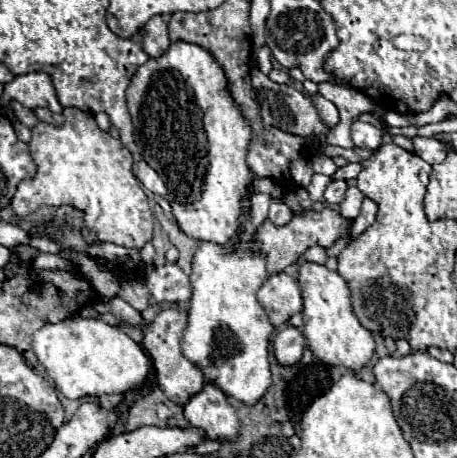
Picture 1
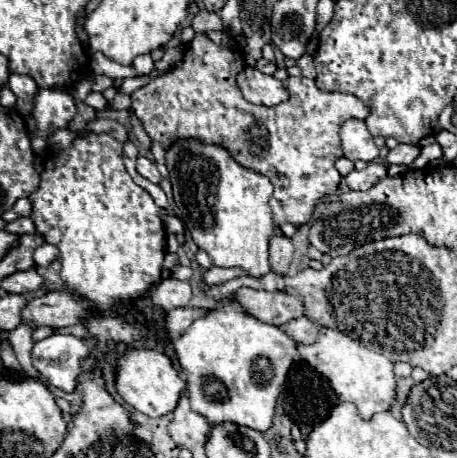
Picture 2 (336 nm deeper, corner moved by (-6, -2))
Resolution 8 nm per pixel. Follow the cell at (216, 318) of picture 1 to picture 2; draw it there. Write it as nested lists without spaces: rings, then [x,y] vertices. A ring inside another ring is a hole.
[[[227,298],[225,302],[221,302],[219,308],[209,310],[205,318],[195,320],[183,332],[183,336],[175,340],[177,358],[187,380],[191,410],[199,412],[211,426],[231,422],[259,432],[269,430],[273,424],[273,412],[278,396],[286,383],[287,372],[293,364],[293,358],[297,354],[295,346],[297,344],[283,330],[247,316],[235,300]]]

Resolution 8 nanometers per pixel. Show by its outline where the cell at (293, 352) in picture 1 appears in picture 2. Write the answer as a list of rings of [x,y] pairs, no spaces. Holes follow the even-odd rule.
[[[307,316],[295,318],[285,326],[287,336],[291,336],[297,344],[313,344],[317,340],[319,334],[319,326],[315,322],[311,322]]]

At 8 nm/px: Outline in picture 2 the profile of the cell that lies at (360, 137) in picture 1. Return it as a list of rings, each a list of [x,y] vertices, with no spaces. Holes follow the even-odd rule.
[[[349,118],[341,124],[341,142],[343,142],[343,154],[349,160],[365,160],[371,162],[379,156],[379,148],[373,142],[373,136],[369,134],[363,120]]]

